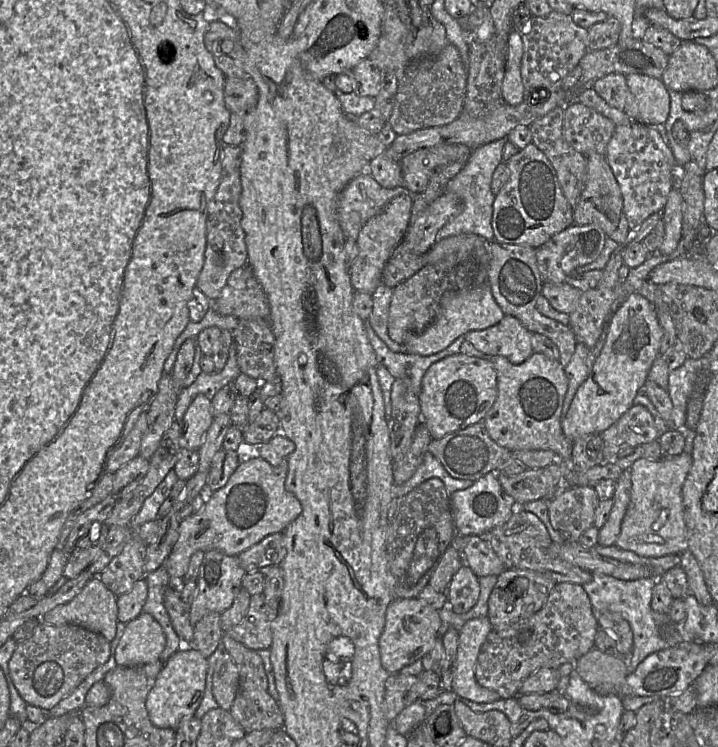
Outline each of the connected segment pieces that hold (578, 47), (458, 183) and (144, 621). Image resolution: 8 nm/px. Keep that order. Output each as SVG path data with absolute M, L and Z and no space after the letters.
M552 10L545 17L531 17L520 34L523 42L521 78L524 100L530 103L546 101L552 93L563 89L563 79L588 50L588 29L577 25L570 15Z
M504 137L474 149L462 170L449 181L445 191L454 192L461 196L465 202L465 207L458 216L439 230L437 240L462 233L477 234L487 241L494 240L492 216L495 195L491 189L491 182L495 169L504 161L502 154L507 141L507 137Z
M141 612L138 617L125 624L124 633L115 651L115 660L121 667L137 667L160 660L165 649L166 636L161 625L148 613Z

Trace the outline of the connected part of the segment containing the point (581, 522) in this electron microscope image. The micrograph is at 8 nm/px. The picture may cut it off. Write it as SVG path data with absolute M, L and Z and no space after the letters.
M562 485L548 500L550 522L565 541L577 542L594 525L598 502L594 487Z

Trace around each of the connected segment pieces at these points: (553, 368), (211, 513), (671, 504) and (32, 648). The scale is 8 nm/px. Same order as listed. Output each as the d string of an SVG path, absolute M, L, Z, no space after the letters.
M468 341L462 343L460 353L486 359L495 368L497 398L483 419L490 438L509 450L552 450L558 458L565 460L566 466L570 466L574 442L565 436L561 426L568 378L560 361L533 352L526 361L515 365L503 356L490 356L478 351Z
M251 454L249 459L241 461L222 488L208 492L201 510L194 516L180 522L178 539L164 564L172 580L180 583L184 581L190 558L196 551L218 550L230 556L238 556L266 536L284 532L302 512L299 500L285 488L287 473L287 459L284 459L278 466L272 466L255 454Z
M692 454L652 460L642 457L631 468L630 501L622 520L615 545L642 557L658 558L682 555L688 550L688 530L685 522L682 487L692 464Z
M41 621L29 638L17 644L9 660L9 671L25 703L46 712L69 696L109 657L110 642L102 635L75 624L49 625Z

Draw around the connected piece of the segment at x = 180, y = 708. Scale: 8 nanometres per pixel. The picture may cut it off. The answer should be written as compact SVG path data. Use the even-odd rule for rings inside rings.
M184 645L163 664L146 700L148 716L153 725L176 731L183 719L195 714L205 691L207 669L207 658L198 650Z

